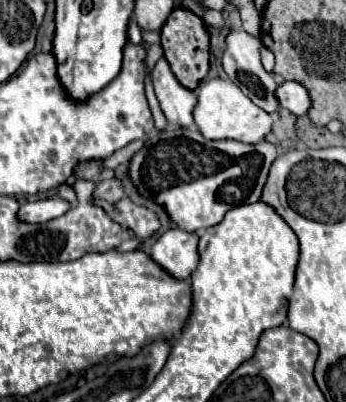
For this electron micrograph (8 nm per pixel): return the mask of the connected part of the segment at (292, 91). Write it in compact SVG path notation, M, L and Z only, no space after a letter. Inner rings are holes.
M285 81L283 85L279 85L277 95L279 95L281 107L289 109L293 115L299 115L299 117L309 115L313 101L311 101L311 93L301 83Z

